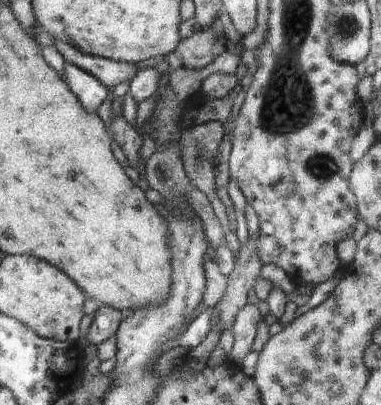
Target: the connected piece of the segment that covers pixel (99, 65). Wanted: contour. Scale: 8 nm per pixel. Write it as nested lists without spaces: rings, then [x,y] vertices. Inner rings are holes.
[[[54,39],[55,47],[65,60],[98,78],[106,87],[114,88],[136,76],[138,68],[130,63],[113,61],[90,53],[82,53],[74,45]]]

